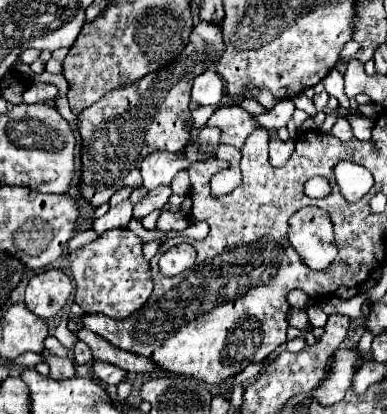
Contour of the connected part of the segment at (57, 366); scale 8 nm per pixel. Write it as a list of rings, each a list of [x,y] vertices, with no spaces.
[[[43,350],[43,356],[45,356],[45,362],[51,366],[51,378],[65,380],[69,376],[77,376],[75,362],[71,358],[57,358],[57,356],[51,356],[47,350]]]

